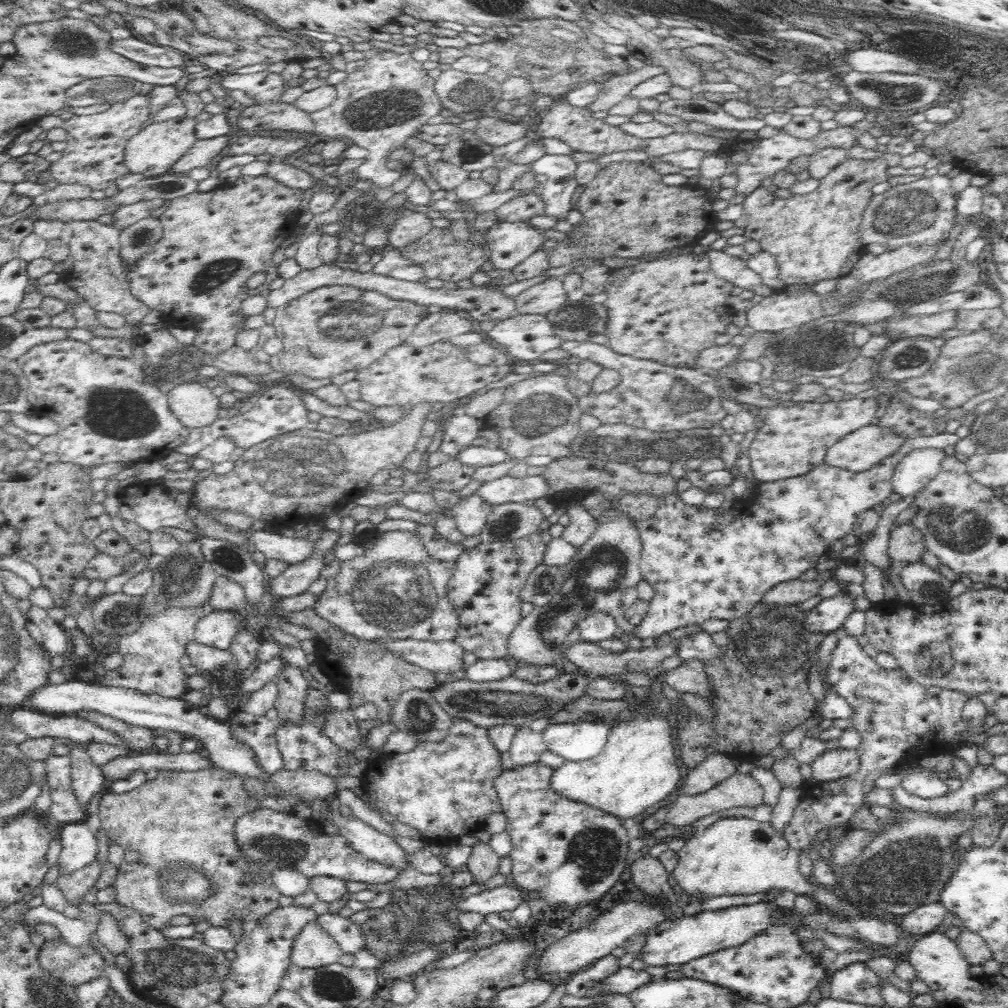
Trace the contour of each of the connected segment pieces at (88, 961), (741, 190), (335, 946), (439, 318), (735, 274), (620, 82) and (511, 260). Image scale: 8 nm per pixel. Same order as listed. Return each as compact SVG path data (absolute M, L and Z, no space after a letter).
M54 938L44 941L38 951L41 970L70 987L79 987L103 974L105 960L93 947L72 948L62 938Z
M838 127L833 130L823 130L816 133L816 136L803 138L792 136L791 133L785 133L779 129L778 133L772 137L757 139L753 142L742 141L739 148L747 154L747 159L737 166L735 175L738 177L738 182L734 186L736 194L744 194L748 196L760 187L760 182L768 176L774 176L780 170L790 169L792 164L800 158L812 156L814 152L822 150L822 148L845 148L847 151L858 144L858 140L854 137L853 127Z
M312 920L292 942L291 962L298 968L320 968L334 964L343 953L339 944Z
M442 310L437 314L428 314L414 328L405 343L408 346L420 348L473 330L477 330L476 322L463 312Z
M708 250L706 254L716 277L730 282L734 287L754 292L756 299L766 298L778 292L764 285L760 276L753 272L744 260L729 256L723 250Z
M644 66L640 70L629 70L627 72L614 74L612 78L600 80L600 96L586 106L590 112L598 110L608 111L612 105L618 104L625 96L630 94L632 88L636 88L638 84L660 75L664 69L660 66Z
M498 221L483 235L491 251L490 261L502 272L524 263L547 240L541 230L520 221Z

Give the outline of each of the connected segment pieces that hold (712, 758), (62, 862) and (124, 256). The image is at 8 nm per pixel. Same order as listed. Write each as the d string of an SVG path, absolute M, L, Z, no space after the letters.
M717 753L709 755L699 766L696 766L694 769L686 770L686 773L688 775L684 778L683 792L687 796L695 796L708 792L708 790L711 790L714 786L726 780L726 778L734 775L737 773L737 768L732 764L730 757Z
M85 822L65 823L57 829L62 844L62 852L57 862L60 874L74 874L96 860L98 841Z
M156 217L143 218L128 226L126 230L121 230L119 244L122 262L131 267L140 258L146 257L162 236L162 223Z

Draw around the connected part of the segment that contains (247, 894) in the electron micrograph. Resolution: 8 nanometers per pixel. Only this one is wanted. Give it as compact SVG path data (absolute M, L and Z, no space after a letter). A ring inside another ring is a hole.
M212 764L208 768L197 769L196 772L162 770L155 780L147 781L146 784L135 790L130 790L130 792L126 792L125 794L104 794L100 800L97 812L101 821L101 828L105 830L109 843L119 844L124 849L124 860L118 868L118 873L112 885L117 903L133 908L144 919L144 922L147 922L156 930L164 928L166 924L170 924L170 920L174 916L180 916L180 914L189 915L193 918L202 917L201 920L206 920L210 925L224 927L230 922L248 923L262 920L267 914L276 910L279 907L278 898L281 896L280 891L274 886L272 878L260 878L256 882L245 882L245 876L250 872L250 864L246 863L238 855L237 844L233 836L237 817L262 808L260 802L248 797L243 780L242 777L228 772L227 769L218 768Z

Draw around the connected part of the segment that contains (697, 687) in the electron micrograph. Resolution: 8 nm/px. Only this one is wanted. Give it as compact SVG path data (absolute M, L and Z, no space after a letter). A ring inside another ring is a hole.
M700 660L682 662L682 664L680 664L677 668L664 672L664 675L665 682L674 688L676 692L695 694L699 697L706 696L706 693L713 693L713 691L707 691L709 688L709 682L707 674L705 673L705 663L702 663Z

